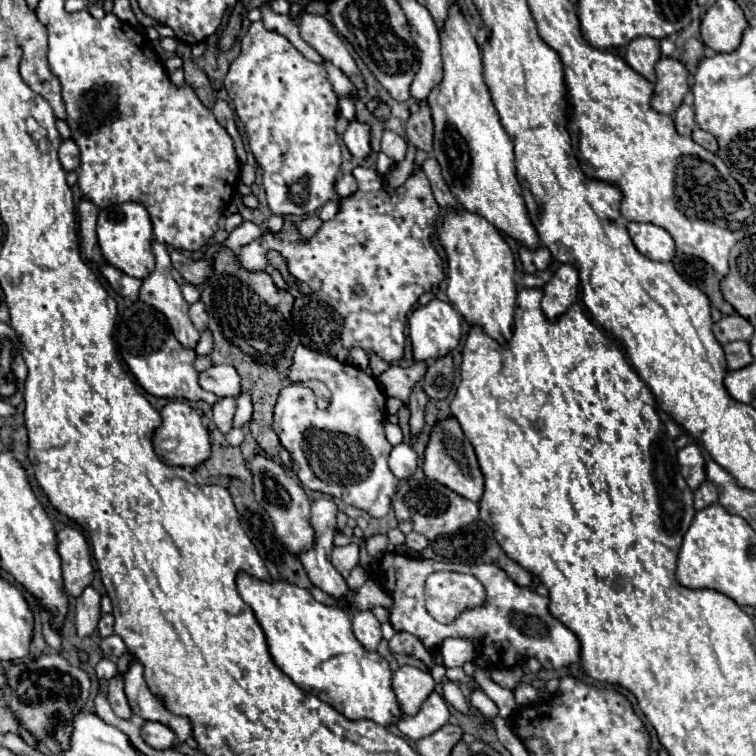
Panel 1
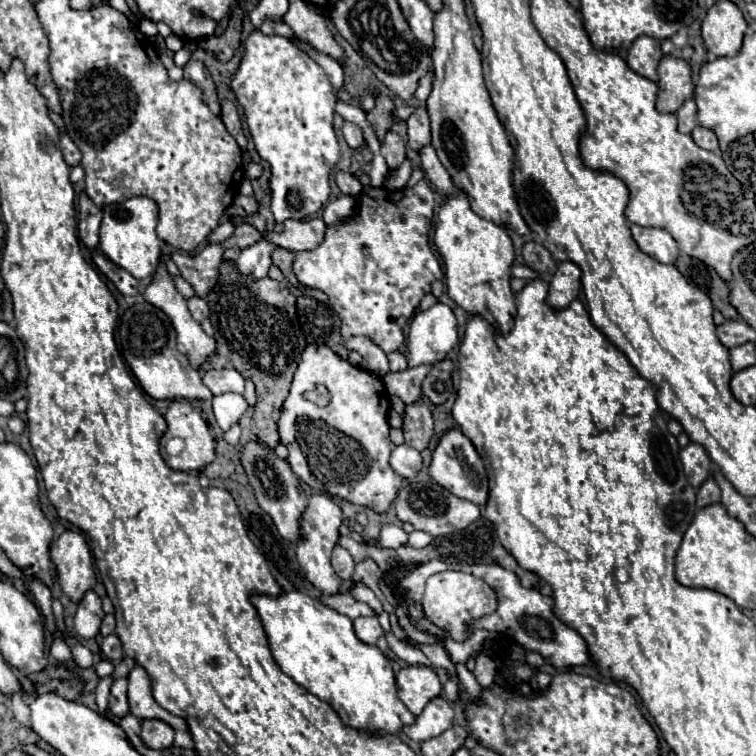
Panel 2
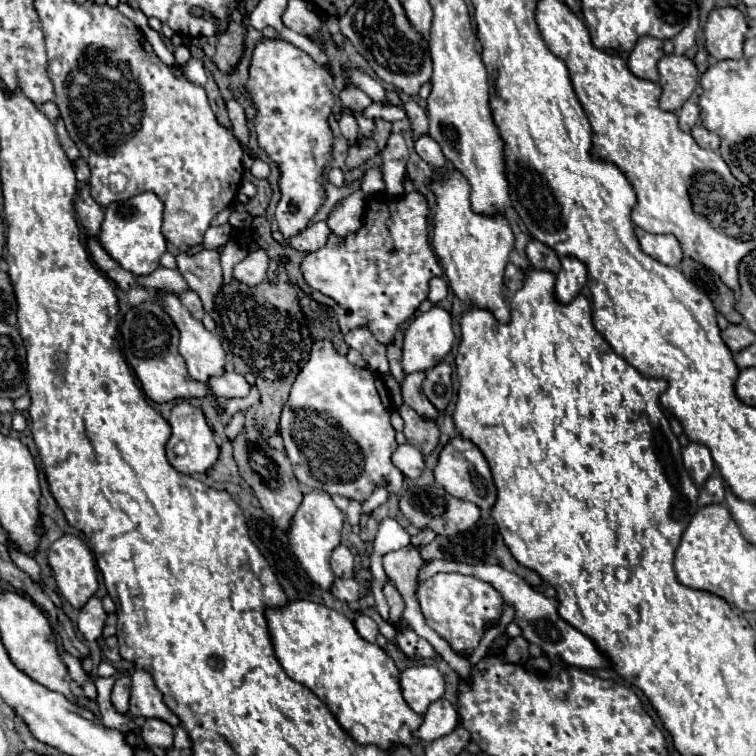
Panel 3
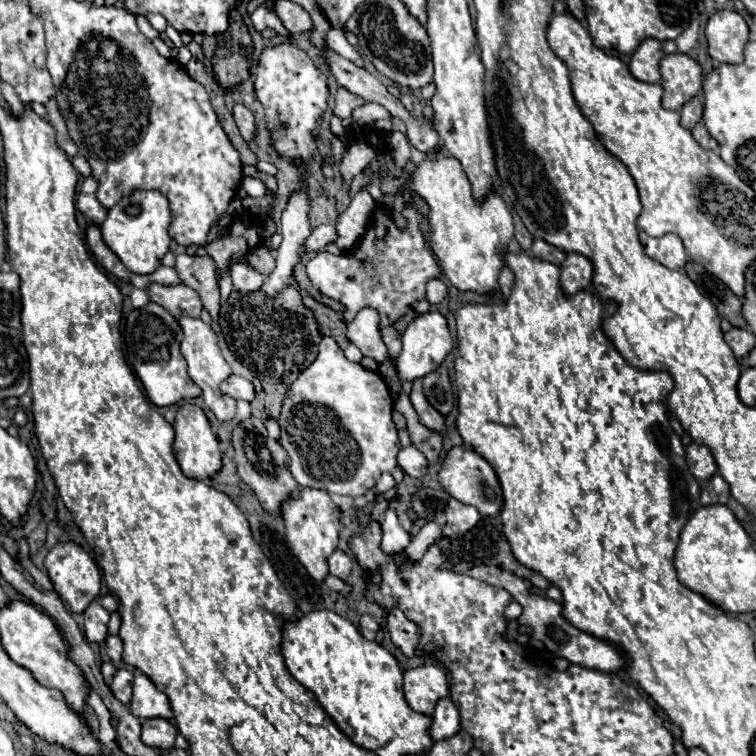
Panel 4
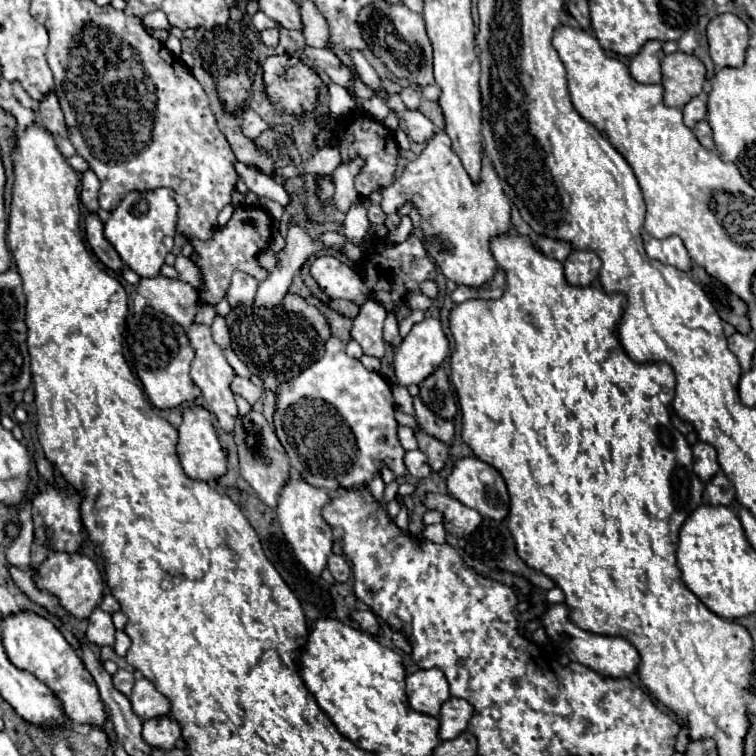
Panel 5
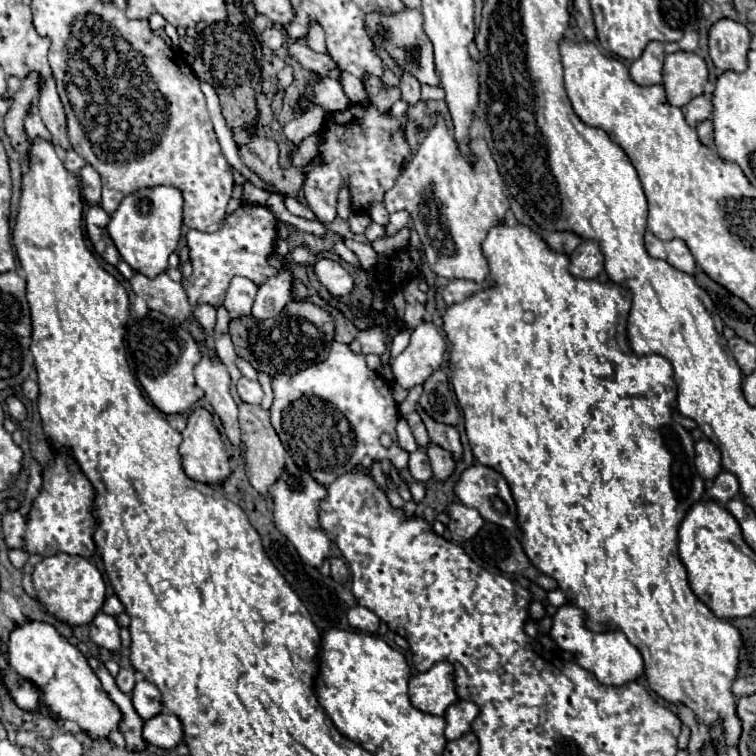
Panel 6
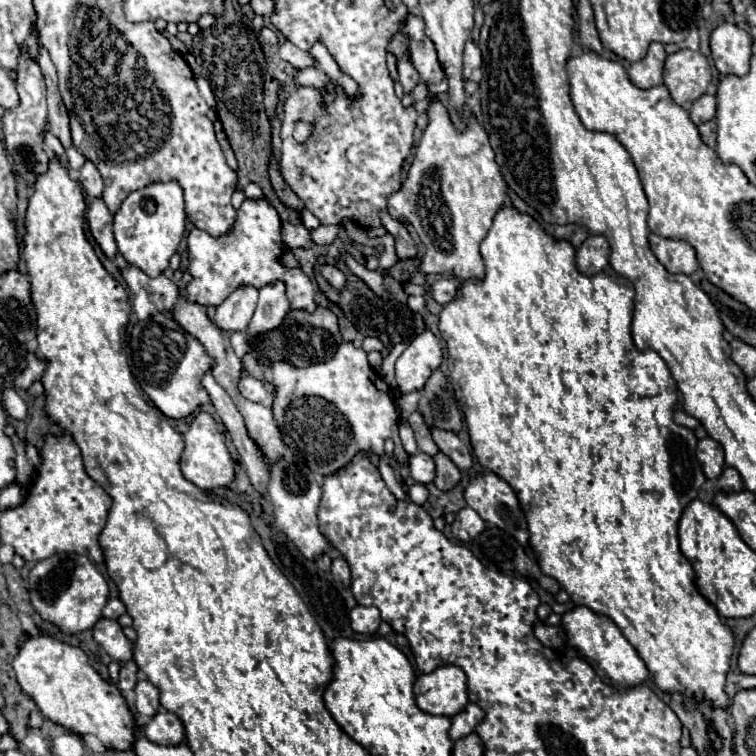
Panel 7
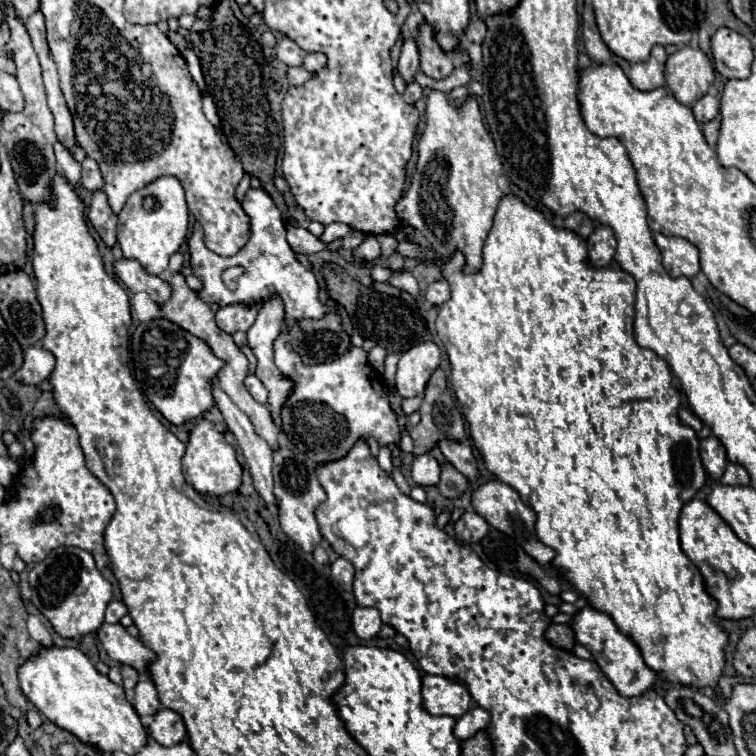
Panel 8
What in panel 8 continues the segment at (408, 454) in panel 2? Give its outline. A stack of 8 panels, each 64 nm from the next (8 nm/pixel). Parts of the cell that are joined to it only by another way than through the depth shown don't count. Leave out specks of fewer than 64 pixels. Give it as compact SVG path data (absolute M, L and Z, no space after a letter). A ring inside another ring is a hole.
M430 454L416 456L412 462L412 478L420 486L436 486L440 480L440 464Z

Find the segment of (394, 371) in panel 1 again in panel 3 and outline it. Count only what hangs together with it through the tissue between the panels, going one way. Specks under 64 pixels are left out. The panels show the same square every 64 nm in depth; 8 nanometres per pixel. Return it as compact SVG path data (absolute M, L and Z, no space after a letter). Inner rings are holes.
M412 372L412 374L404 374L404 380L400 382L400 390L402 390L402 398L404 404L408 404L410 408L414 408L416 412L436 420L438 410L430 404L430 400L424 396L422 392L422 380L424 380L426 372Z

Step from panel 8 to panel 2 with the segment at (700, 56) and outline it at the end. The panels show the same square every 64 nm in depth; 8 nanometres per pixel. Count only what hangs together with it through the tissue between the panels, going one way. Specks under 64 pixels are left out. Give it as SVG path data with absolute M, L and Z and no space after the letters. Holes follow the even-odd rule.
M664 56L658 64L658 112L674 114L684 100L688 100L694 92L692 84L692 70L690 64L682 58Z

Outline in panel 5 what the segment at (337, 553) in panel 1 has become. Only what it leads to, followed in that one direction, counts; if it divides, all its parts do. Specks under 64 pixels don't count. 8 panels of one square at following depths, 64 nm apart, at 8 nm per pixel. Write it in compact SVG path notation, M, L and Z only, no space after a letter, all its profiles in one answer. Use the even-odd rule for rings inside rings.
M332 554L328 558L328 570L330 574L338 580L338 582L346 582L350 576L352 576L352 570L350 570L350 564L344 556L338 556L338 554Z

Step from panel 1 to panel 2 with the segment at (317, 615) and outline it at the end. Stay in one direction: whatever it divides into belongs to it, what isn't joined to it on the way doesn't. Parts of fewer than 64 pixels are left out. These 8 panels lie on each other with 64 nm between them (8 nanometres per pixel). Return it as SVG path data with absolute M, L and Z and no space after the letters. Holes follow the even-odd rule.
M298 590L278 596L250 594L250 602L258 610L272 656L282 672L310 694L328 702L348 726L398 734L404 724L412 724L414 716L398 698L396 678L388 658L376 646L368 646L356 638L348 616Z

